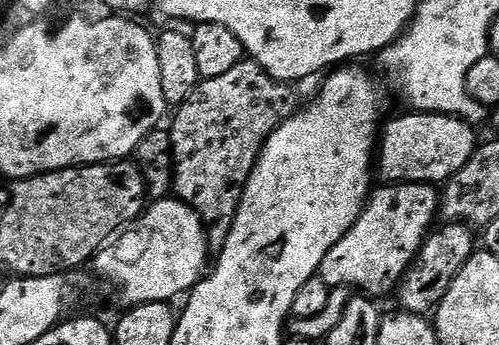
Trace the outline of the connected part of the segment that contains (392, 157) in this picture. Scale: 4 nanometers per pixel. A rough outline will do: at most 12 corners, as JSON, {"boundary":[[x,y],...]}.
{"boundary":[[457,115],[385,124],[376,171],[390,185],[445,184],[480,138]]}

